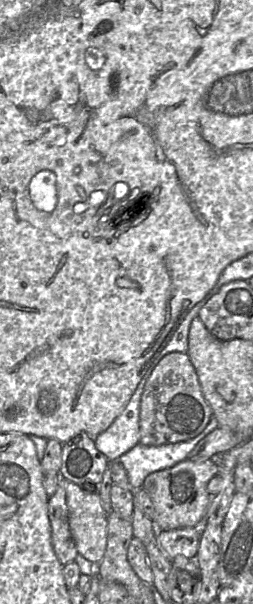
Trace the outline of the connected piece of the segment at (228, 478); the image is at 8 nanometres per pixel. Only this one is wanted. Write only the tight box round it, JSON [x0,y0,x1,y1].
[206,454,235,526]

